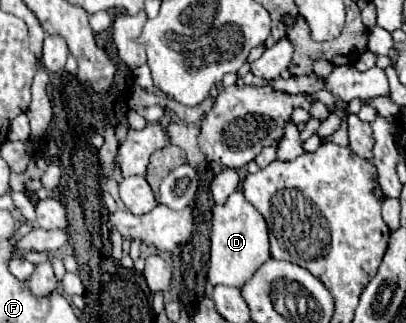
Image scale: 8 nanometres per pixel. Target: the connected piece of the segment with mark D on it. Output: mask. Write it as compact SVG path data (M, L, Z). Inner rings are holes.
M236 190L228 204L212 208L212 246L210 246L210 262L208 262L208 282L212 286L226 284L236 286L244 284L252 272L256 272L268 258L270 258L270 244L268 244L268 226L260 212L248 204L244 194Z

